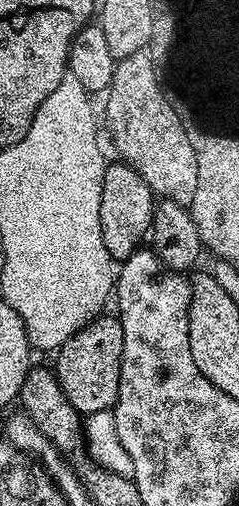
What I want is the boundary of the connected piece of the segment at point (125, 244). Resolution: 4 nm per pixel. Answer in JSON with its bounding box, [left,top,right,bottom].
[101,160,156,258]

